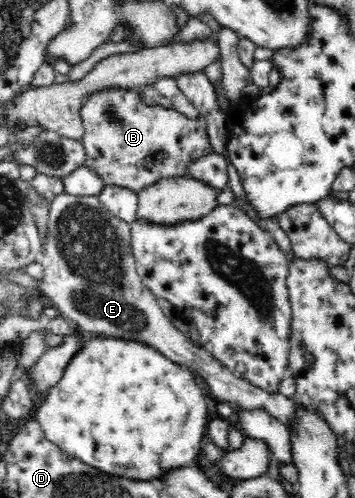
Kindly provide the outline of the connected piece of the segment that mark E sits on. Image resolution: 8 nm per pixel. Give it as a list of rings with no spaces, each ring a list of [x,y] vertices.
[[[64,192],[50,202],[48,212],[48,231],[42,244],[40,264],[45,276],[39,281],[37,291],[53,300],[53,307],[60,313],[59,316],[73,320],[77,324],[78,332],[95,332],[100,337],[131,340],[145,343],[155,348],[163,356],[173,360],[195,374],[200,374],[209,384],[212,399],[217,402],[231,404],[235,408],[247,410],[263,410],[270,417],[277,419],[291,430],[296,423],[299,406],[282,393],[270,393],[263,388],[253,386],[249,380],[235,376],[220,360],[217,360],[207,349],[200,345],[195,346],[191,340],[179,332],[173,321],[164,316],[155,296],[145,286],[141,276],[137,273],[132,242],[132,225],[116,216],[113,216],[98,199],[98,196],[71,196]]]

